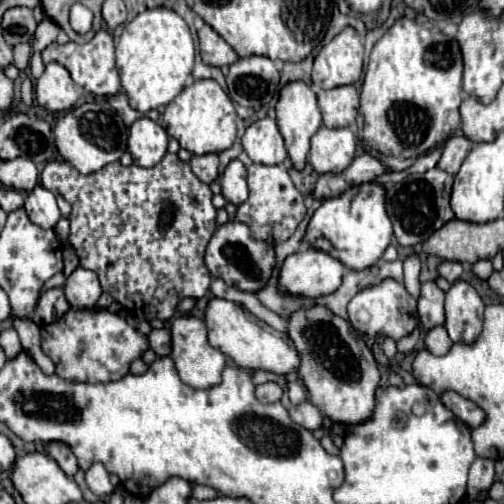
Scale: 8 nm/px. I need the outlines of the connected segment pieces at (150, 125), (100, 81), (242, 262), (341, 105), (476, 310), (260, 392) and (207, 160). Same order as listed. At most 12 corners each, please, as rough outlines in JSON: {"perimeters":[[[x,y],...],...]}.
{"perimeters":[[[142,117],[130,127],[128,151],[138,167],[154,167],[168,133]],[[108,31],[92,41],[50,43],[44,65],[64,65],[94,95],[116,95],[120,79]],[[240,221],[206,247],[212,277],[246,293],[266,287],[274,247]],[[354,85],[322,91],[326,127],[350,127],[358,115]],[[466,281],[446,293],[446,331],[474,343],[484,303]],[[276,383],[256,387],[262,403],[280,401],[282,391]],[[218,155],[192,157],[192,173],[206,185],[218,177]]]}

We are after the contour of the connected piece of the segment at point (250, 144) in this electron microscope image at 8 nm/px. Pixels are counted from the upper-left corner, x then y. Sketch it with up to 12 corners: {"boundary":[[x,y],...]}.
{"boundary":[[270,117],[246,129],[242,145],[260,165],[288,157],[284,137]]}

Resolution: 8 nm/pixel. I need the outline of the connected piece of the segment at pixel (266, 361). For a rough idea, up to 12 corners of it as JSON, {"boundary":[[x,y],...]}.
{"boundary":[[210,299],[208,341],[238,367],[288,375],[286,333],[246,307]]}

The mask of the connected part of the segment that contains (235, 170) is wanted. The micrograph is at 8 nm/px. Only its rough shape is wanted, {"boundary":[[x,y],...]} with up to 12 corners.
{"boundary":[[230,161],[220,183],[226,201],[248,199],[246,169]]}

